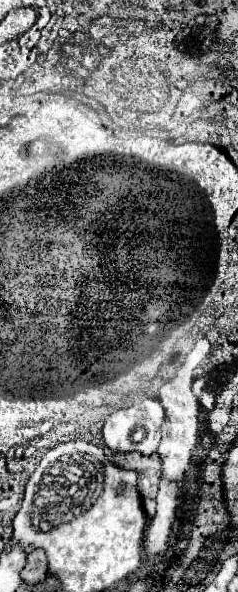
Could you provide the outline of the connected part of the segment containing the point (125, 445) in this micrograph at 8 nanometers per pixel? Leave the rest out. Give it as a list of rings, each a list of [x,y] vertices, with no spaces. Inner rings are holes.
[[[146,398],[140,404],[122,408],[106,418],[104,428],[102,428],[104,444],[114,452],[116,450],[122,450],[122,452],[138,450],[150,456],[158,448],[160,426],[164,424],[164,420],[166,420],[166,410],[162,408],[160,400]],[[136,428],[146,430],[146,438],[140,444],[132,442],[132,432]]]

